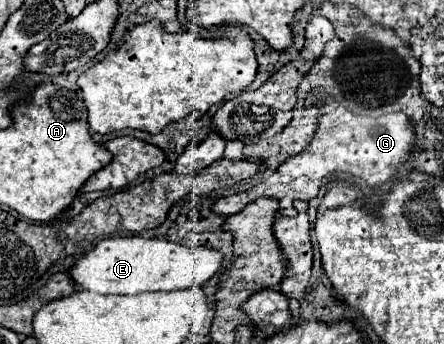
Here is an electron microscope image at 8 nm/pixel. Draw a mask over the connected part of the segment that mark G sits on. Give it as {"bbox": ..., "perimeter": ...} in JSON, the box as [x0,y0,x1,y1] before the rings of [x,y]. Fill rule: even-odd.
{"bbox":[212,98,414,216],"perimeter":[[[326,98],[322,106],[318,106],[318,112],[320,112],[318,128],[312,136],[312,142],[308,142],[300,154],[290,156],[286,162],[282,162],[278,170],[258,186],[216,200],[212,210],[220,216],[232,216],[240,212],[248,202],[266,196],[266,198],[278,198],[282,216],[294,216],[296,210],[292,202],[316,198],[320,182],[328,176],[336,176],[338,172],[362,178],[368,182],[368,186],[380,186],[396,178],[398,168],[408,160],[408,150],[414,144],[414,126],[408,122],[404,114],[394,112],[370,118],[362,114],[352,114],[348,108],[336,104],[332,98]]]}

